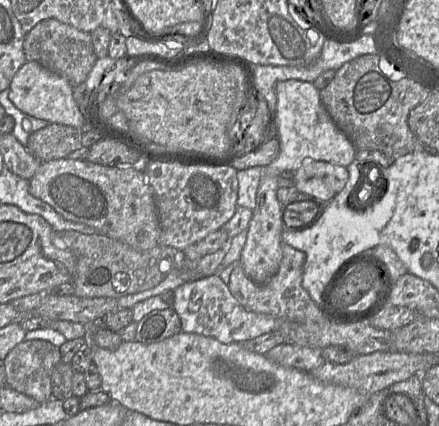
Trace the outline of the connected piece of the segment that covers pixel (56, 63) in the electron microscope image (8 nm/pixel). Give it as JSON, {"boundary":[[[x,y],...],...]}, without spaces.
{"boundary":[[[46,19],[36,24],[24,37],[23,50],[27,61],[35,61],[50,71],[64,77],[72,86],[86,81],[98,59],[91,34],[56,19]]]}

